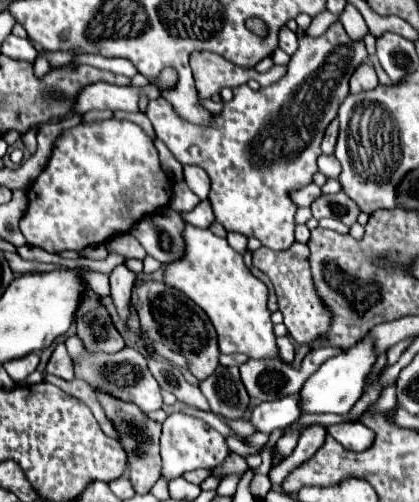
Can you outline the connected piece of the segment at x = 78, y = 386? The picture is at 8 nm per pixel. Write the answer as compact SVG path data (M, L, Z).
M44 374L44 380L50 382L50 384L54 384L54 386L58 386L58 388L64 390L64 392L68 392L70 396L76 396L78 400L82 400L82 402L92 410L92 414L94 414L94 418L98 420L98 424L102 426L102 430L104 430L108 436L116 438L116 432L114 432L114 428L112 428L112 422L106 418L102 406L98 404L98 400L96 400L96 396L94 396L94 392L92 392L92 388L90 388L84 380L74 378L74 380L70 380L70 382L66 382L66 380L56 378L56 376L50 376L50 374Z

